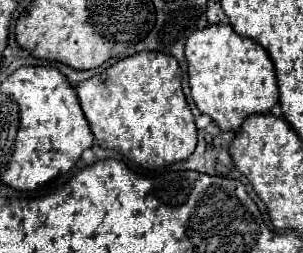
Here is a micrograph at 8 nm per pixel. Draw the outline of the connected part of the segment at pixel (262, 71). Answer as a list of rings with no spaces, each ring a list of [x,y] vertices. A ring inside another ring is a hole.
[[[227,23],[209,25],[195,31],[185,43],[185,59],[189,65],[189,87],[195,105],[209,115],[221,131],[237,131],[245,117],[269,111],[277,99],[277,79],[267,51],[233,31]]]

